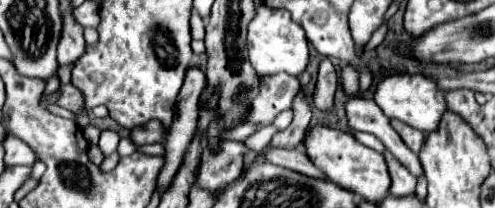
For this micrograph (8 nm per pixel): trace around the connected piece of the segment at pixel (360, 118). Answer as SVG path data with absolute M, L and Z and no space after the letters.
M363 95L345 97L345 113L347 113L351 129L373 133L375 137L383 141L385 149L389 149L415 177L423 173L417 155L411 153L407 145L403 145L401 137L389 125L389 117L379 109L379 105L375 105L373 99L365 99Z

